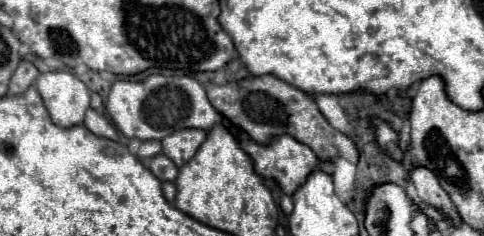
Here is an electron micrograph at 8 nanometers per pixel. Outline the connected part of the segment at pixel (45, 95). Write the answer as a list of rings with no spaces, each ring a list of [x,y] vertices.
[[[44,72],[36,78],[36,90],[46,102],[54,124],[76,126],[84,122],[84,114],[90,106],[90,90],[72,72]]]

